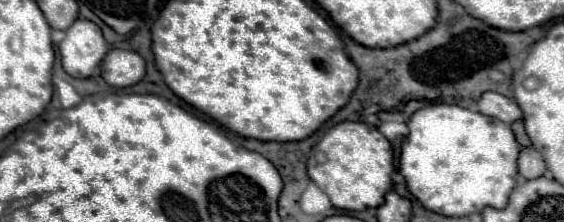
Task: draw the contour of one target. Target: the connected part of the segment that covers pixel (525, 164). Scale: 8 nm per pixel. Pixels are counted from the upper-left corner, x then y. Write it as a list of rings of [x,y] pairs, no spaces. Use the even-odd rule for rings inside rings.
[[[523,147],[519,155],[519,175],[523,175],[525,179],[537,179],[543,177],[545,171],[547,169],[539,151],[535,151],[533,147]]]

